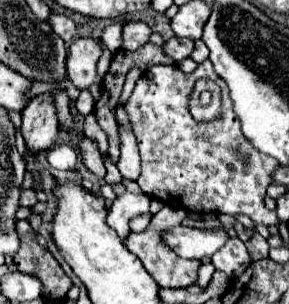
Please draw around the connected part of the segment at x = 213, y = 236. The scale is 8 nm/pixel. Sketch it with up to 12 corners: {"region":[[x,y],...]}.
{"region":[[177,226],[163,240],[181,256],[213,256],[227,240],[223,228]]}

